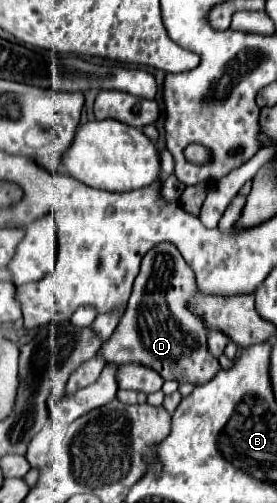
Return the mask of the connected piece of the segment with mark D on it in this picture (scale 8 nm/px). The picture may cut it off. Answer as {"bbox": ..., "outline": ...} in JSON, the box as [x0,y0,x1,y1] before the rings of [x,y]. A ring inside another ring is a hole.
{"bbox":[99,242,221,384],"outline":[[[169,242],[157,244],[145,254],[127,312],[113,336],[99,348],[99,356],[117,364],[135,362],[151,366],[165,380],[177,380],[181,384],[209,382],[221,370],[221,364],[207,350],[209,330],[205,328],[203,318],[191,312],[191,298],[195,298],[195,292],[195,274],[183,260],[181,252]]]}

